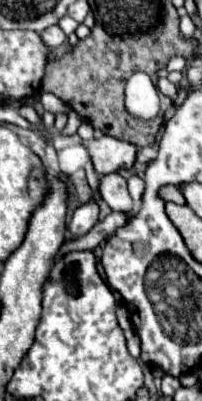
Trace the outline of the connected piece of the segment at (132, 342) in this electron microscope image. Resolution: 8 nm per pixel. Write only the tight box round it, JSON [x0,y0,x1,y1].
[125,330,141,358]

